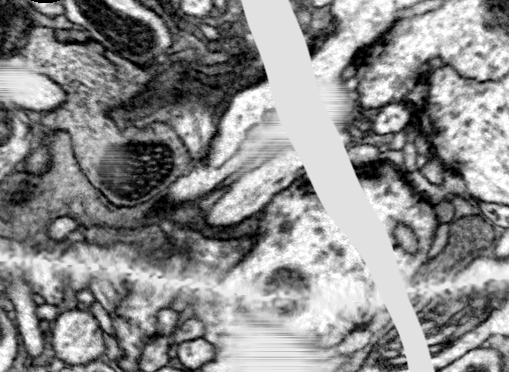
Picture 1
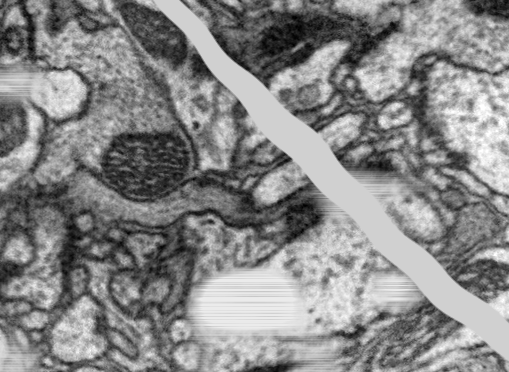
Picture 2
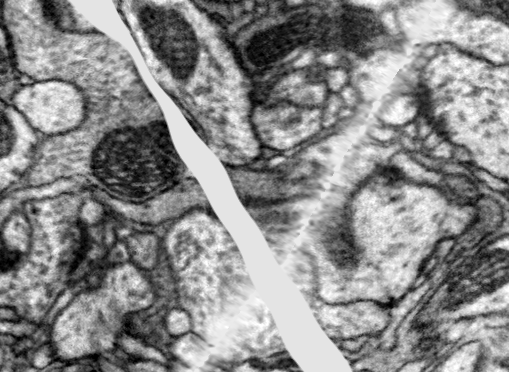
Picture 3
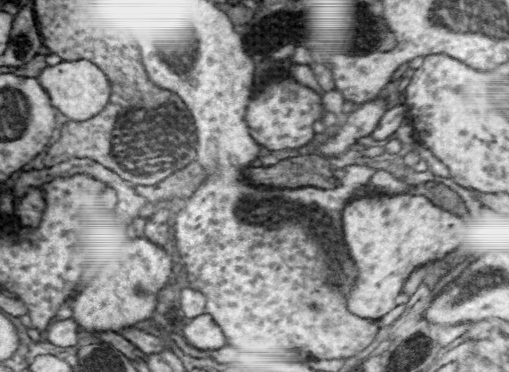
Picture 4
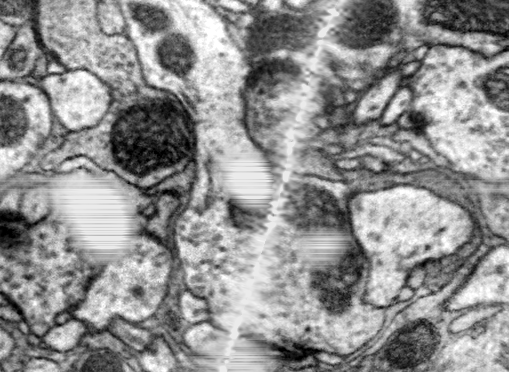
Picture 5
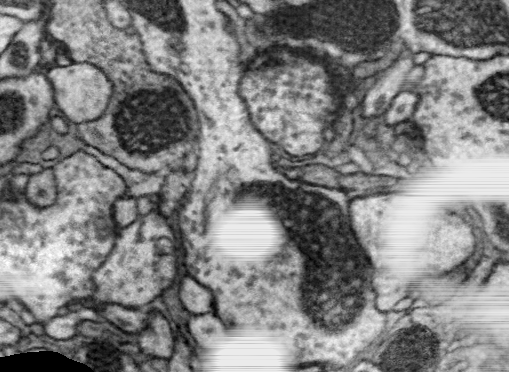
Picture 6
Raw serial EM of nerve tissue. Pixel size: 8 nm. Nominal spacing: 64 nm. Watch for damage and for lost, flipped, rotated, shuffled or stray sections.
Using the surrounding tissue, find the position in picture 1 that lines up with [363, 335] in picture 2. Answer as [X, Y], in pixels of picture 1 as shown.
[374, 328]

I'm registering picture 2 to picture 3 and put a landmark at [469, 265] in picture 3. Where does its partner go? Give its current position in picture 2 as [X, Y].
[461, 270]

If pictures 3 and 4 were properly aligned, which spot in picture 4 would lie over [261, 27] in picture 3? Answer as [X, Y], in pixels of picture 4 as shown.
[262, 23]

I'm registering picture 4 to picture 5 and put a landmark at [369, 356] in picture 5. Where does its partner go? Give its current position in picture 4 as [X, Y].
[367, 364]

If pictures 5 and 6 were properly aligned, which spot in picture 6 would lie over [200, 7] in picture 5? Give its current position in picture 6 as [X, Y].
[202, 0]

